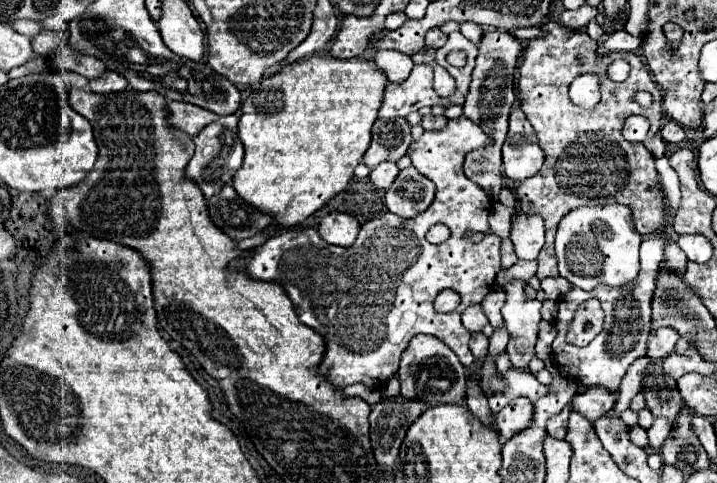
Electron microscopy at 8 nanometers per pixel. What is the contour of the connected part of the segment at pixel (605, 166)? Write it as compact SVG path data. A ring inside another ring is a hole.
M558 21L544 23L542 31L544 35L530 39L522 51L518 99L538 135L546 161L534 177L524 179L516 189L520 209L542 215L546 223L546 243L538 255L538 279L558 275L554 233L560 219L580 205L622 203L632 209L640 235L666 231L666 201L662 189L658 191L660 181L654 169L654 157L642 143L630 143L622 137L624 121L630 115L644 115L650 121L650 135L656 135L662 125L662 95L648 67L634 53L608 53L598 57L598 45L586 31L566 31ZM614 59L626 59L632 67L628 79L622 83L612 83L606 77L606 67ZM584 73L598 75L600 103L594 109L576 107L568 97L570 83ZM638 91L652 93L654 103L650 109L642 109L634 103L634 93Z

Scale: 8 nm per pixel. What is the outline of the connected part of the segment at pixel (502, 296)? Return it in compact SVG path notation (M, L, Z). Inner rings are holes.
M496 285L494 289L490 289L490 293L486 295L486 299L482 301L482 309L484 309L490 325L496 327L496 329L504 325L504 319L502 319L502 315L500 315L500 309L502 309L504 301L506 301L506 293L504 293L502 287L498 287L498 285Z

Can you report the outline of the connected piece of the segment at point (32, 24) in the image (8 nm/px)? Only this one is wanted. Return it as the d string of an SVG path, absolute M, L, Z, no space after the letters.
M16 21L14 23L14 29L18 31L18 33L22 33L22 35L30 35L30 37L36 37L40 31L44 31L46 27L42 25L42 23L38 23L38 21Z

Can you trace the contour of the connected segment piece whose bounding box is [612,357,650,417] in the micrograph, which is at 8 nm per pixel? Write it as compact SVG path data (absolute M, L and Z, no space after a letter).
M640 357L630 369L628 373L624 375L622 379L622 385L618 389L618 401L616 401L616 407L612 409L612 417L620 417L620 413L624 409L628 409L632 397L642 389L642 377L644 377L644 369L648 365L648 357Z

